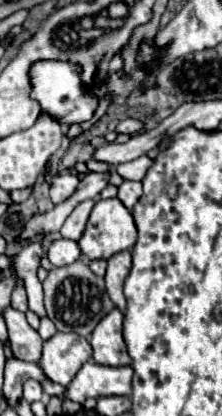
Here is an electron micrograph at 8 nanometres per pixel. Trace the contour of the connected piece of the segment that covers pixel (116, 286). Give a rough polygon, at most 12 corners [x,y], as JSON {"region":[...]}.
{"region":[[131,251],[107,259],[107,293],[125,309],[123,281],[131,269]]}

